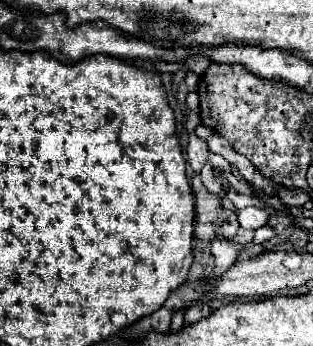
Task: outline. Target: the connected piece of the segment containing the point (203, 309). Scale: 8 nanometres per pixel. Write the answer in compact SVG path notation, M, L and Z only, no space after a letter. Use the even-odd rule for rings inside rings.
M196 303L196 305L192 305L186 313L184 313L184 325L190 325L190 323L196 323L196 321L200 321L200 319L204 319L204 317L208 317L210 315L210 305L206 303Z

